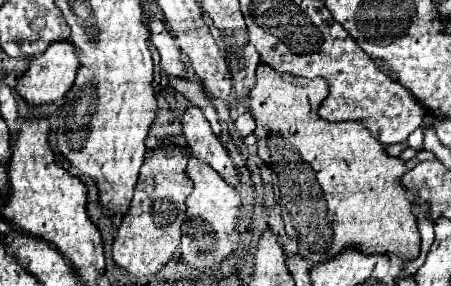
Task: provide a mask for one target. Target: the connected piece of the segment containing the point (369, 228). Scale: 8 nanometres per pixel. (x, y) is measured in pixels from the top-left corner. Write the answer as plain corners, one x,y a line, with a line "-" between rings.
259,65
257,69
257,85
249,95
249,109
257,121
255,135
259,137
259,157
267,157
267,137
287,137
291,141
291,149
303,157
303,165
311,165
311,173
315,173
315,181
319,181
319,189
323,189
323,201
327,201
327,213
331,213
331,257
337,257
345,249
357,249
365,255
395,255
401,261
413,261
419,257
419,229
417,219
413,215
413,205
407,199
407,191
401,185
401,177
405,173
405,163
397,157
385,155
383,145
367,133
365,125
357,121
347,123
331,123
317,115
317,109
327,95
327,83
319,79
291,77
287,73
273,73
271,67

